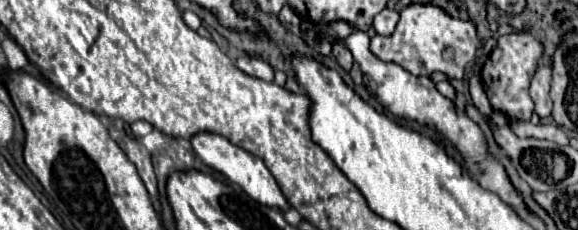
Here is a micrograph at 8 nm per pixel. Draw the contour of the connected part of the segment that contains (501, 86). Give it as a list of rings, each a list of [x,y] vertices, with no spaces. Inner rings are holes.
[[[531,32],[505,34],[497,38],[497,46],[491,50],[487,62],[481,68],[483,90],[489,96],[493,110],[499,110],[509,118],[519,118],[519,120],[531,118],[533,100],[529,96],[529,80],[533,78],[541,56],[543,56],[543,44]]]

